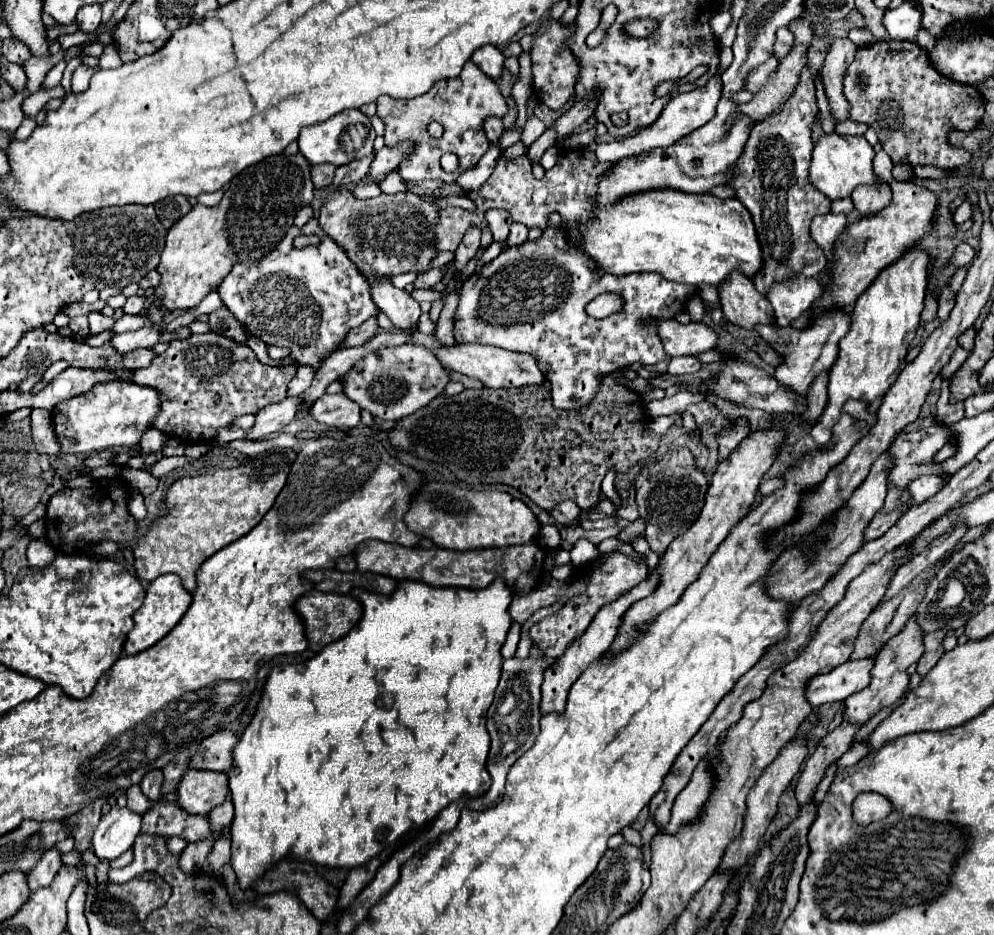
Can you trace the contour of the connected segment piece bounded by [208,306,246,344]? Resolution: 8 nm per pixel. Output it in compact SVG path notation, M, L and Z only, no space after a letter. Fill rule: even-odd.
M222 306L222 308L208 314L208 326L210 326L210 332L228 336L238 344L246 344L244 326L240 326L240 322L236 322L236 318L232 316L232 312L226 306Z

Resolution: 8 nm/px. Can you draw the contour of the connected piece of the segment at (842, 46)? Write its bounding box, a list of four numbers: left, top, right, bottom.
[822,38,856,120]

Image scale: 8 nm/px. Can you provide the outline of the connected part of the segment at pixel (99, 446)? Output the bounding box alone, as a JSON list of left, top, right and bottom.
[52,380,160,454]

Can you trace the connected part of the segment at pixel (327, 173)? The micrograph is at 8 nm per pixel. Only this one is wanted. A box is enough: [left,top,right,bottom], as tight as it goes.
[312,164,336,190]

